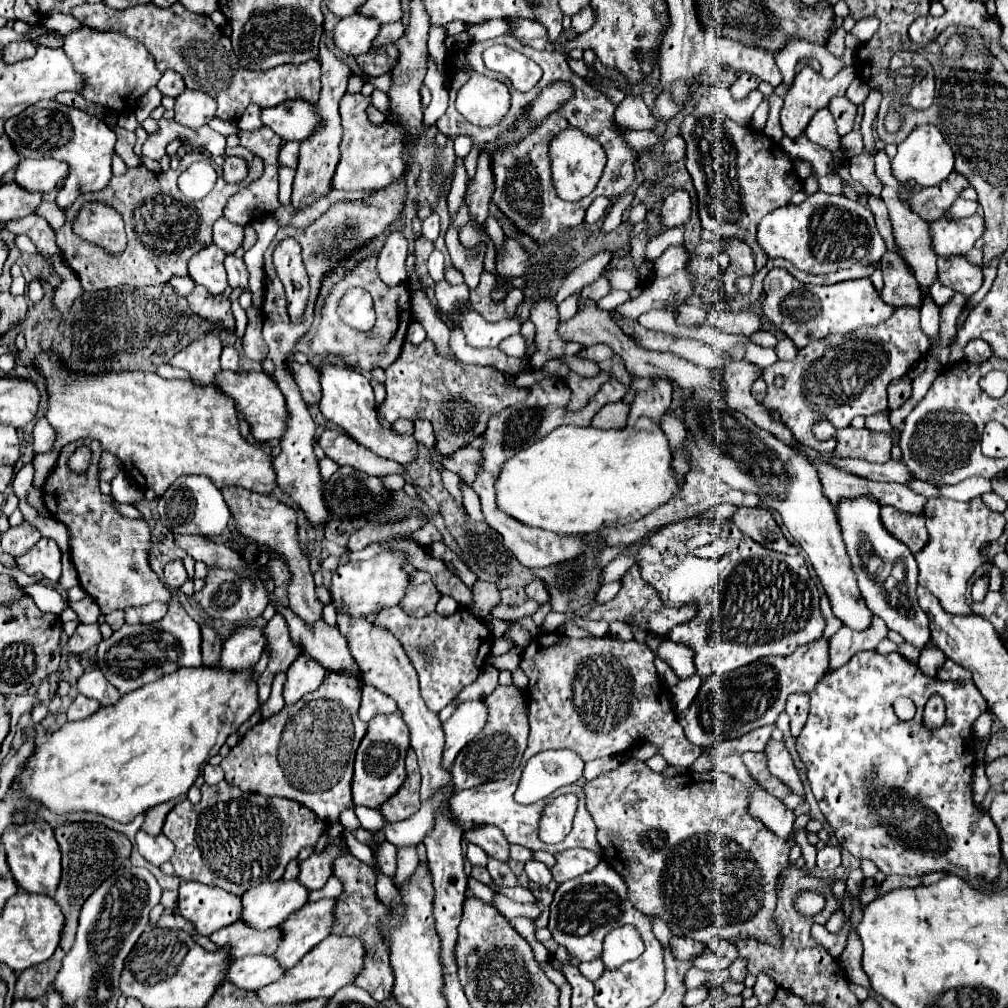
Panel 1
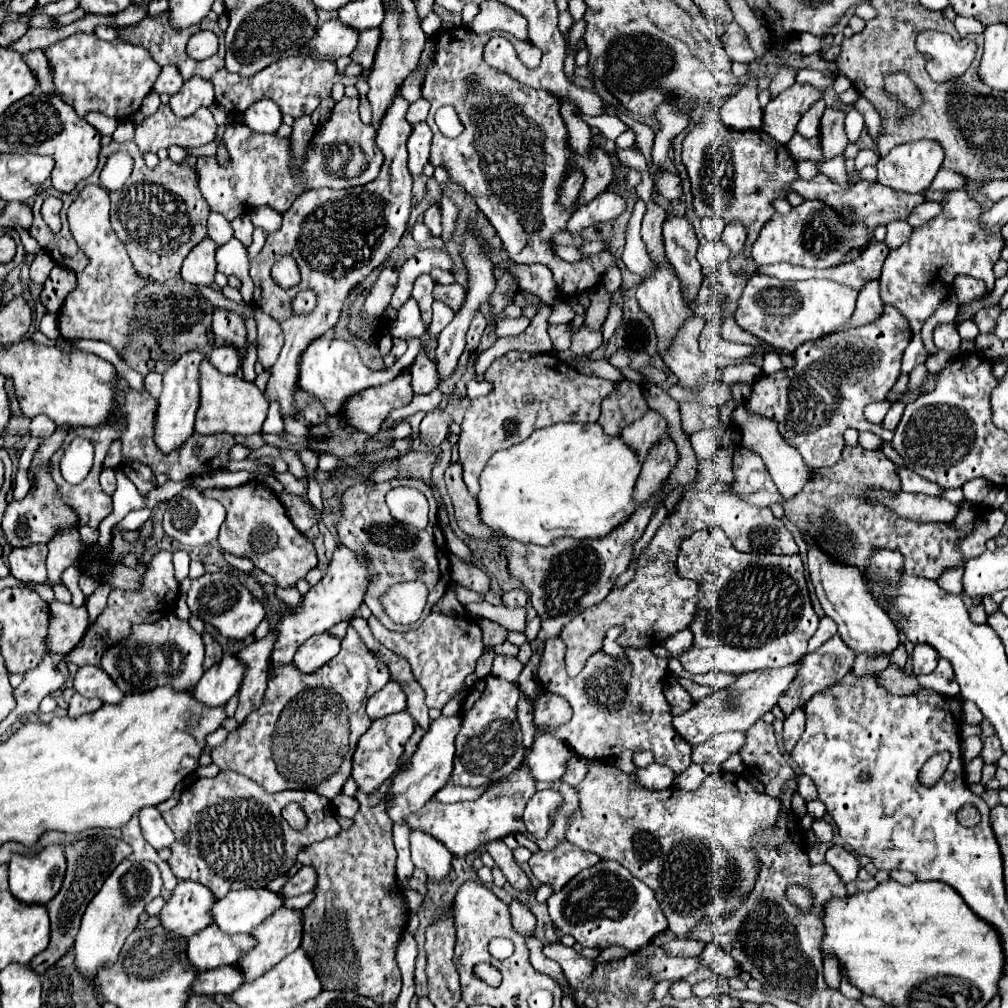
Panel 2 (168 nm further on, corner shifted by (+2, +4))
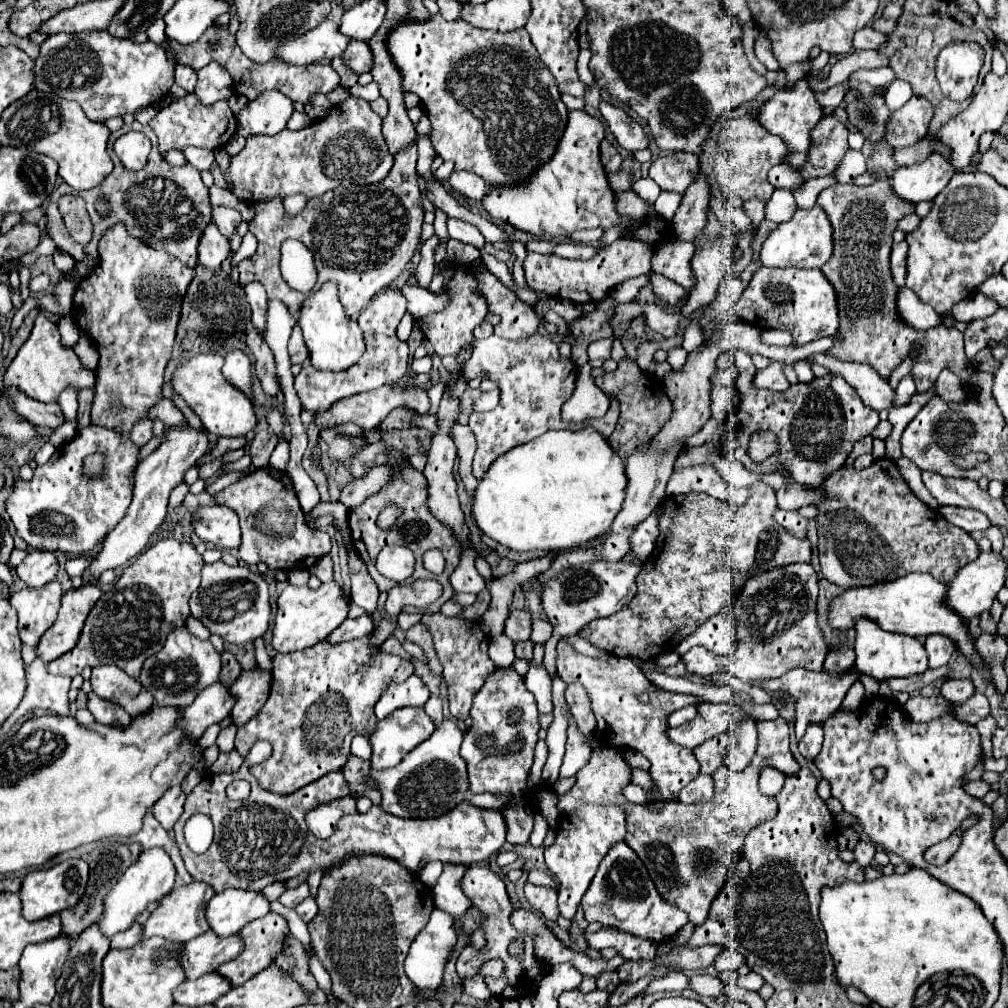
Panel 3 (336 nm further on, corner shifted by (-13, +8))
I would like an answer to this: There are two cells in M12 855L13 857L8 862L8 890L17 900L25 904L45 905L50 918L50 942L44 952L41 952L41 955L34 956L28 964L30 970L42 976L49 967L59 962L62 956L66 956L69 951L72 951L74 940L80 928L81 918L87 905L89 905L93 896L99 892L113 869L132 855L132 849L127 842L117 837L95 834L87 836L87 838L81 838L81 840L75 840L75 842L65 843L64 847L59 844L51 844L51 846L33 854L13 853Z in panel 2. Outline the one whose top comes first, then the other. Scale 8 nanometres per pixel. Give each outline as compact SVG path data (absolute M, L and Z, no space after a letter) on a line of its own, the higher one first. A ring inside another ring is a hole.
M95 834L64 844L64 855L66 858L66 874L63 879L59 893L55 895L48 904L47 912L50 918L50 942L41 955L34 956L29 961L30 970L39 975L59 962L62 956L72 951L72 946L77 937L81 918L93 896L99 892L105 879L111 875L113 869L126 858L132 855L132 849L127 842L111 835Z
M51 844L33 854L12 854L8 862L8 890L25 904L48 904L59 890L66 874L64 847Z

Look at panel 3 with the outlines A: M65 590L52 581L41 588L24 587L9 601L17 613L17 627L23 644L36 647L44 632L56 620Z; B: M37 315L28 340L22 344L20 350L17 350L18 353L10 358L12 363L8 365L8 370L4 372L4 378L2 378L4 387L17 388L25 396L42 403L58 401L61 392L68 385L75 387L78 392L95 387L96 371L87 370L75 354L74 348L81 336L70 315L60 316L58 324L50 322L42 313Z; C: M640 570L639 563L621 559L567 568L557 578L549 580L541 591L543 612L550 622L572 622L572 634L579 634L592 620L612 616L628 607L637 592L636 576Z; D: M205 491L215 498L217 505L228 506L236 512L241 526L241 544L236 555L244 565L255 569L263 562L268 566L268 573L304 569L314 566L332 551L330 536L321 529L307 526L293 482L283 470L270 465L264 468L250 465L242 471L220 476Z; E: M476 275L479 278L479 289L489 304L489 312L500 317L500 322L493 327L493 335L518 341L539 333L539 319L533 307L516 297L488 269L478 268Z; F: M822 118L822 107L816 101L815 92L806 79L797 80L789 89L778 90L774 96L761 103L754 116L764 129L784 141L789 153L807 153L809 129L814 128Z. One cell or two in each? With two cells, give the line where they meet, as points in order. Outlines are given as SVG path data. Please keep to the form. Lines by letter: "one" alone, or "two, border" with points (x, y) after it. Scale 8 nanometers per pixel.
A: one
B: two, border (57, 324), (60, 342), (65, 347), (73, 349)
C: one
D: two, border (258, 469), (250, 471), (222, 489), (214, 497)
E: one
F: one

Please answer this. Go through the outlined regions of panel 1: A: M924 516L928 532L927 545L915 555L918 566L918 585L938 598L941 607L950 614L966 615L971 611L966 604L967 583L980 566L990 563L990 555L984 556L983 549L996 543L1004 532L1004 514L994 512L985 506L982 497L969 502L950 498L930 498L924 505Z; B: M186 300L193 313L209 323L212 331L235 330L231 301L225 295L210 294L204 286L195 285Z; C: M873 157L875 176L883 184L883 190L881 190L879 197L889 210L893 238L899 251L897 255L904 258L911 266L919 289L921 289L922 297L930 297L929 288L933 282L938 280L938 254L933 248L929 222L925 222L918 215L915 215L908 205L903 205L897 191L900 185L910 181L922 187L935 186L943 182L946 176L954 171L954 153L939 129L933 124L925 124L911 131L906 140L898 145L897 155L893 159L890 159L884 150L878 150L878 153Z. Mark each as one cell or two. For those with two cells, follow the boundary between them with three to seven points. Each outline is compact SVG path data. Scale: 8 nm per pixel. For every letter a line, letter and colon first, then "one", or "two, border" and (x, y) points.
A: one
B: one
C: two, border (891, 159), (889, 163), (890, 172), (903, 183)

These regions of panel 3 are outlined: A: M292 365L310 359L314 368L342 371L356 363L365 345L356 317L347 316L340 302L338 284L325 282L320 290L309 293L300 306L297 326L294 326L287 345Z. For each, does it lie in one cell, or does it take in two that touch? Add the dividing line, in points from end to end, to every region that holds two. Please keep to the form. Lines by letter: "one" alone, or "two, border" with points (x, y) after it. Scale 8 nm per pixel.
A: two, border (298, 325), (304, 342), (310, 358)

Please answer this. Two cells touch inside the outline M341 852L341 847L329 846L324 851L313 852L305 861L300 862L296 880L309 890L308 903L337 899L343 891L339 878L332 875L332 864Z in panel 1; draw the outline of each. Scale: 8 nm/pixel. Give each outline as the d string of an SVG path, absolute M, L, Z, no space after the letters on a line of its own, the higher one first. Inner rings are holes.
M329 846L324 851L313 852L305 861L300 862L296 880L309 891L323 888L332 876L332 864L341 852L339 846Z
M332 875L327 880L326 884L323 885L323 888L315 891L309 891L307 900L308 903L311 903L322 899L337 899L342 891L343 886L341 885L339 878L336 878L335 875Z

